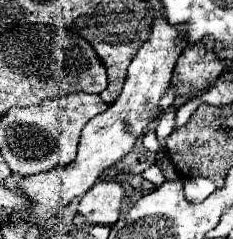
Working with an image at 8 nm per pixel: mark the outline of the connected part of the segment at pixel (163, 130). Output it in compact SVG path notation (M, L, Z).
M173 104L171 108L167 108L167 110L161 114L161 118L159 118L159 122L157 122L157 138L159 138L159 142L163 142L163 140L173 132L177 110L179 110L179 104Z

